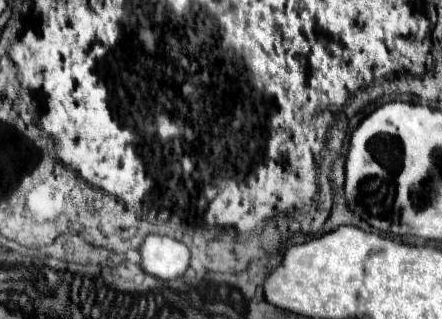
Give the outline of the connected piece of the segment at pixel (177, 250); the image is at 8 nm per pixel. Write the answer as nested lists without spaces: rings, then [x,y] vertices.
[[[148,235],[140,247],[142,269],[160,279],[182,277],[190,267],[190,249],[166,235]]]

